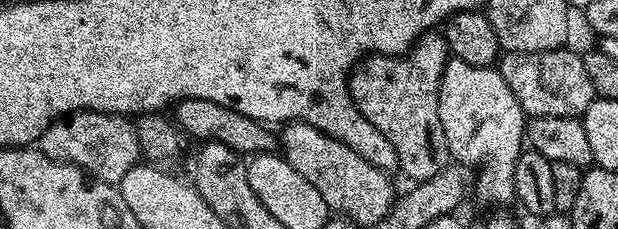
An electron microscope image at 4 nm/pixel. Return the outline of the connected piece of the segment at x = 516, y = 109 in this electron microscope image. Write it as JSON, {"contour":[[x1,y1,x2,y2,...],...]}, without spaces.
{"contour":[[449,59,439,82,437,105,452,159,481,171,478,182,477,179,475,182,478,198,489,204,512,201,513,171,526,143,527,117,515,94,511,94,511,86,503,82,500,71,493,66,471,66,471,62]]}

